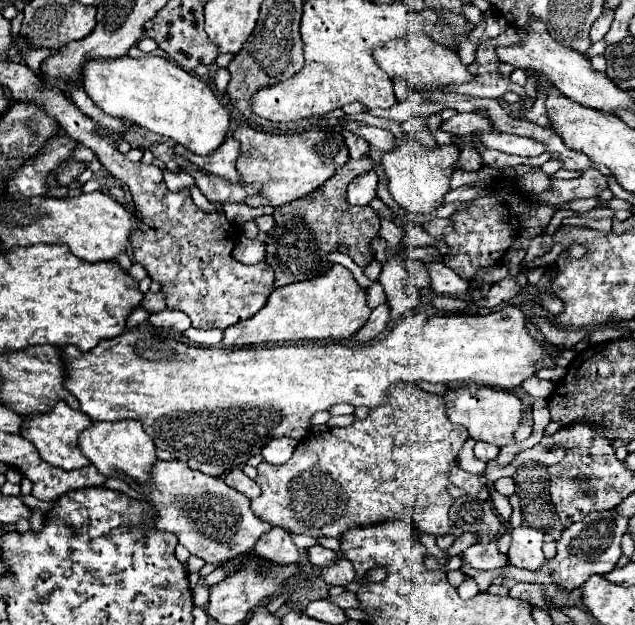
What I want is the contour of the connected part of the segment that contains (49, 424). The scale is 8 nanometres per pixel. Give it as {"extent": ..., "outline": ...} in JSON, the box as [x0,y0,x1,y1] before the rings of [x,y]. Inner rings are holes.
{"extent":[20,402,92,470],"outline":[[[60,402],[60,404],[54,404],[48,412],[40,412],[40,416],[24,416],[20,436],[30,440],[36,446],[36,450],[44,462],[58,466],[62,470],[78,470],[78,468],[84,468],[90,464],[90,460],[82,456],[80,448],[76,444],[78,434],[84,428],[88,428],[88,424],[92,424],[92,420],[84,412],[74,410],[68,404]]]}

